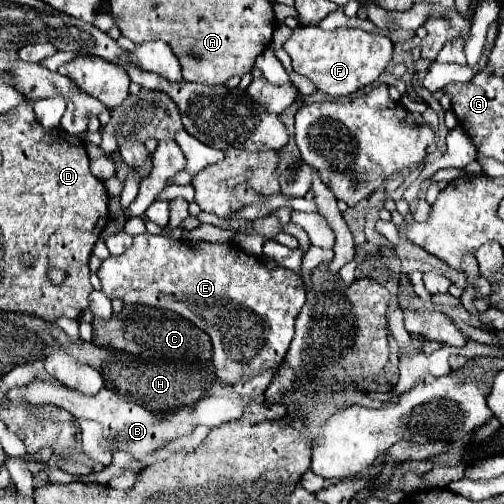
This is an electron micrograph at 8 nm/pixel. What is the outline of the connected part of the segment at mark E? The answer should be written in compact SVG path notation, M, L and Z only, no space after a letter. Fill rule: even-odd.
M141 234L133 238L133 246L121 256L109 256L103 260L97 276L103 284L103 292L113 298L121 296L125 304L145 304L163 310L173 310L195 326L205 330L213 342L213 364L217 378L227 384L235 384L241 378L255 376L267 368L275 368L287 354L287 348L295 336L295 320L305 304L303 280L287 268L267 268L261 258L243 252L231 242L189 242L171 240L165 236Z

